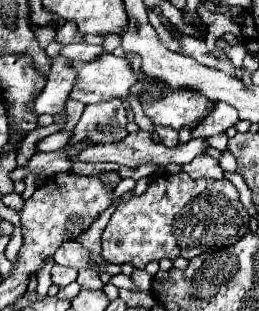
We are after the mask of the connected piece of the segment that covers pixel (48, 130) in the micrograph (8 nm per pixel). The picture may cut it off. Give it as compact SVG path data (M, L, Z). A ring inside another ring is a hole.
M55 121L47 127L38 127L25 136L17 150L17 166L26 166L29 158L36 153L36 143L46 136L54 134L62 129L64 123Z

